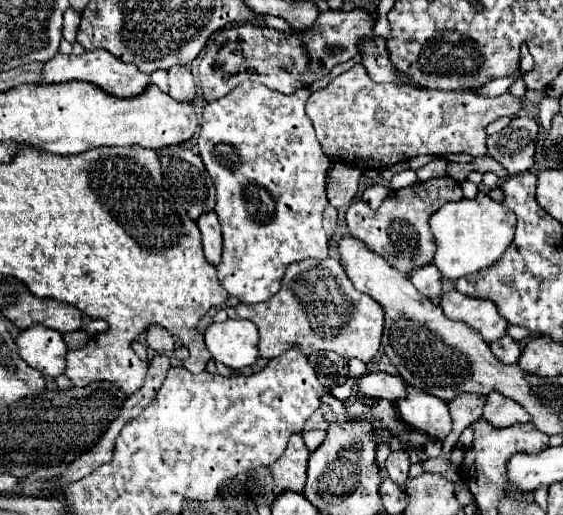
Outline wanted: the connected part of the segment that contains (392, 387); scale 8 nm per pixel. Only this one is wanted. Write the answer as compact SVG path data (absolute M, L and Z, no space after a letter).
M370 372L358 378L356 386L354 386L356 394L372 398L372 400L396 400L396 398L404 398L406 396L406 384L400 376L392 376L392 374L384 374L384 372Z

